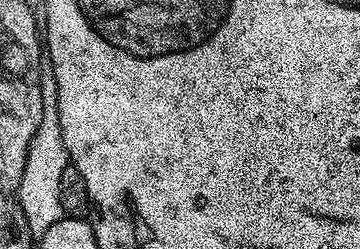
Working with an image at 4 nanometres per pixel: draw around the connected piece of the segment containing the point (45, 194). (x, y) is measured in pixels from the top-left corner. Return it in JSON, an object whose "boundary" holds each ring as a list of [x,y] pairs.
{"boundary":[[[48,60],[42,61],[41,73],[45,75],[41,79],[41,91],[43,92],[43,120],[39,124],[39,132],[31,140],[29,149],[29,162],[23,172],[21,181],[21,207],[27,216],[30,227],[40,232],[55,224],[63,217],[60,202],[60,175],[66,163],[69,162],[69,153],[63,144],[63,132],[59,124],[59,112],[57,111],[57,85],[52,78],[53,66]]]}

